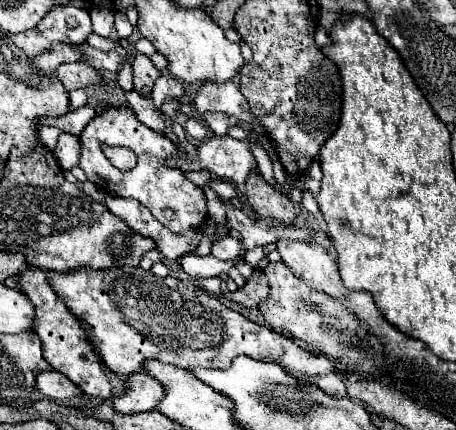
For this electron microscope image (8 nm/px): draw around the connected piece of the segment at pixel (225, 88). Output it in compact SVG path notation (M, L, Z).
M208 81L208 83L202 83L202 87L198 89L198 93L194 97L194 103L196 103L196 109L200 113L224 111L228 115L234 115L240 121L252 123L254 129L258 133L262 133L262 127L252 119L246 97L240 93L238 85L234 85L232 81L224 81L224 83Z

